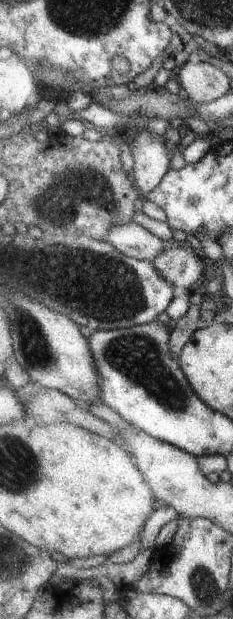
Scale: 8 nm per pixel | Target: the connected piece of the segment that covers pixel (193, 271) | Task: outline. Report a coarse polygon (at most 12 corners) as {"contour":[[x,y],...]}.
{"contour":[[172,241],[155,263],[187,291],[204,276],[206,258]]}

